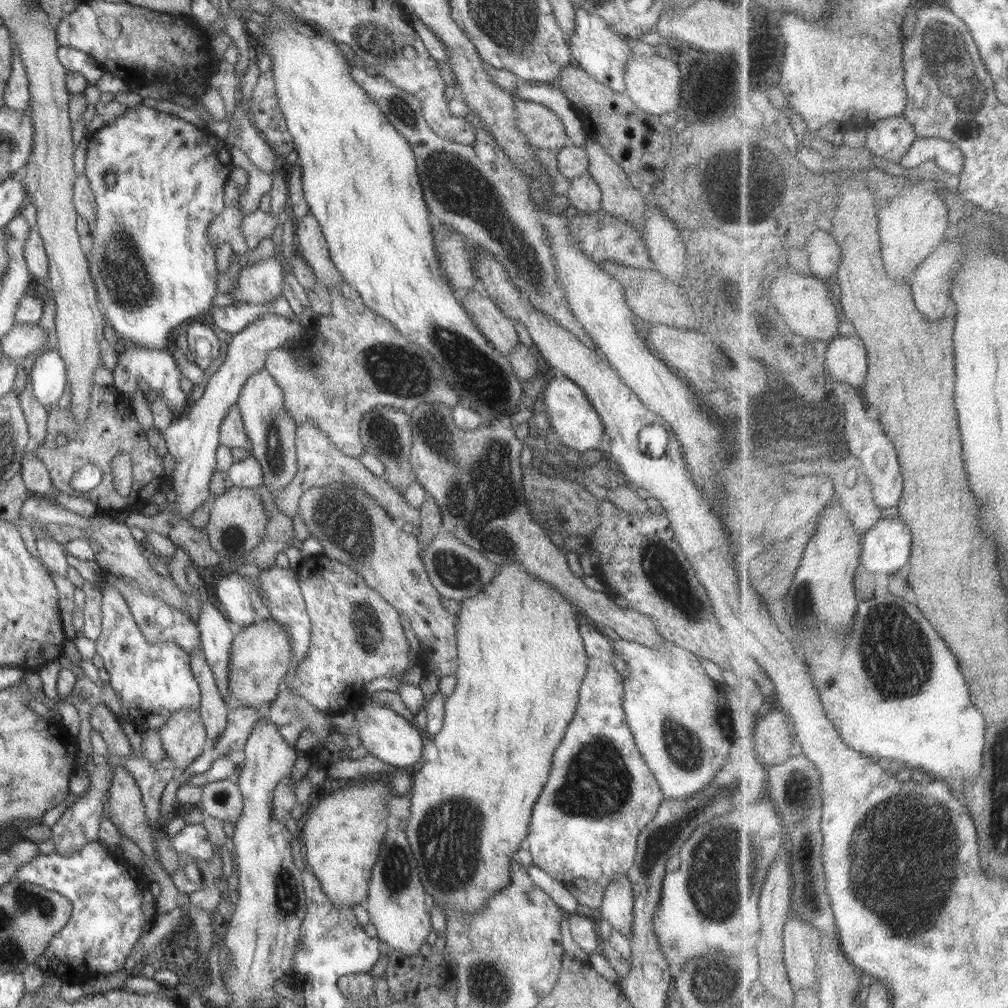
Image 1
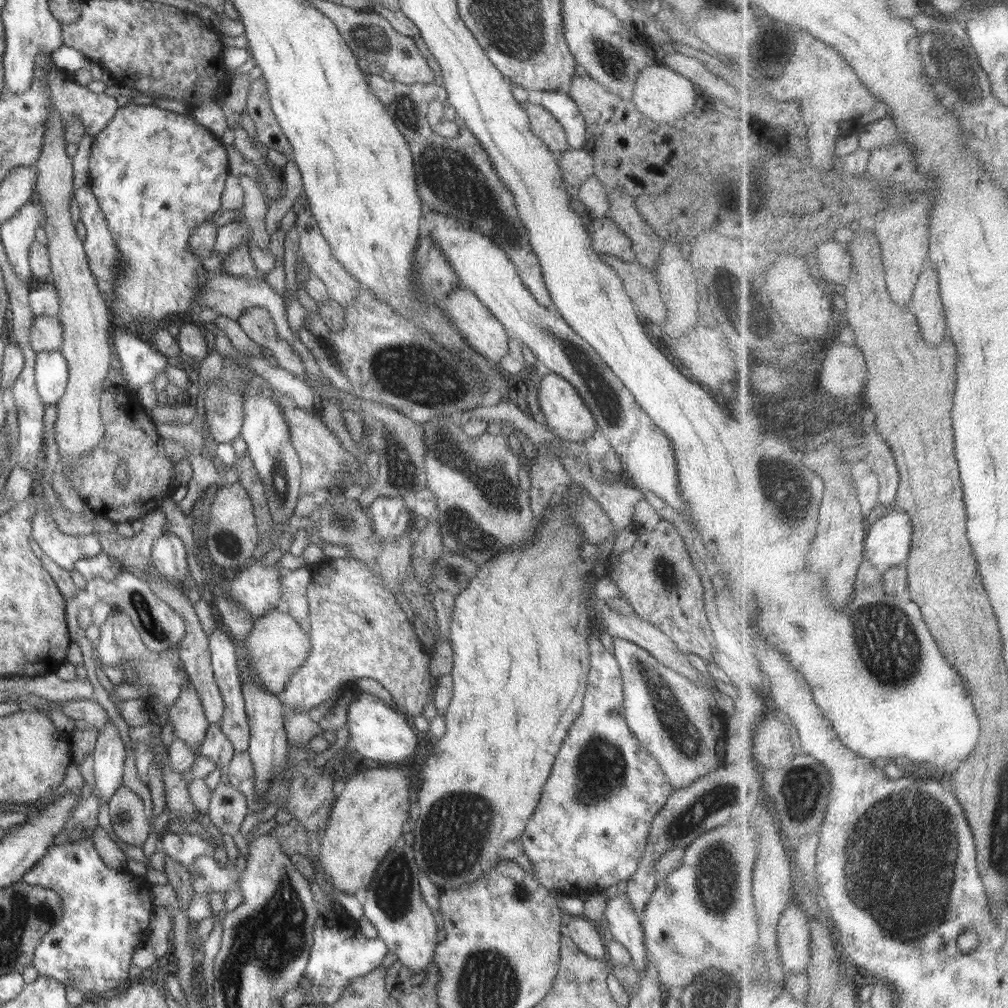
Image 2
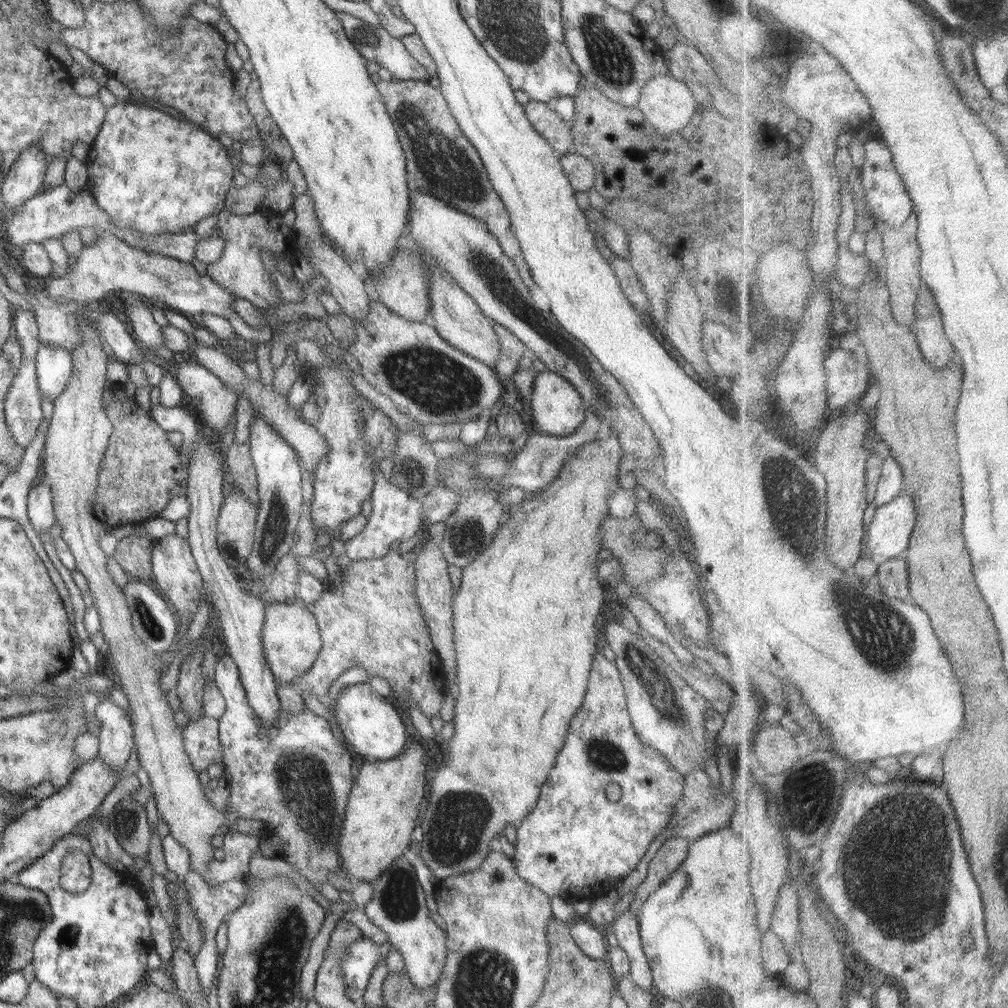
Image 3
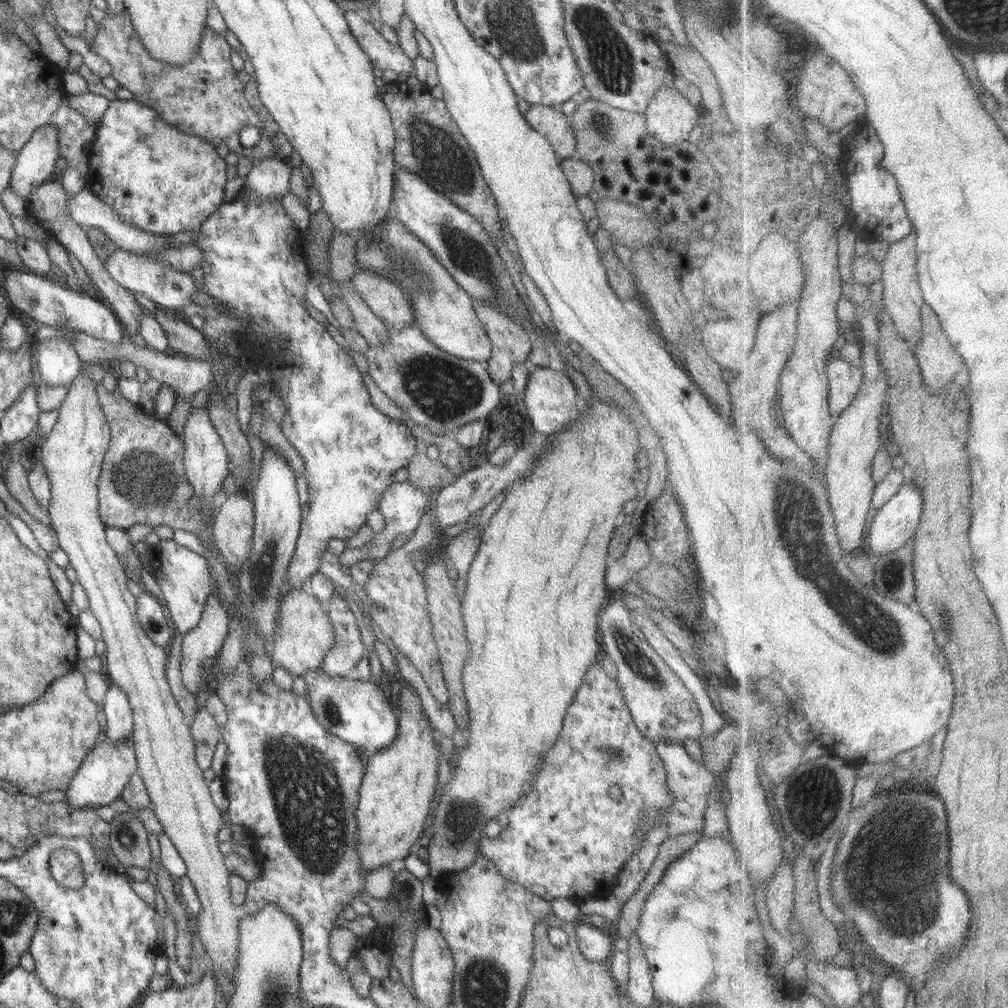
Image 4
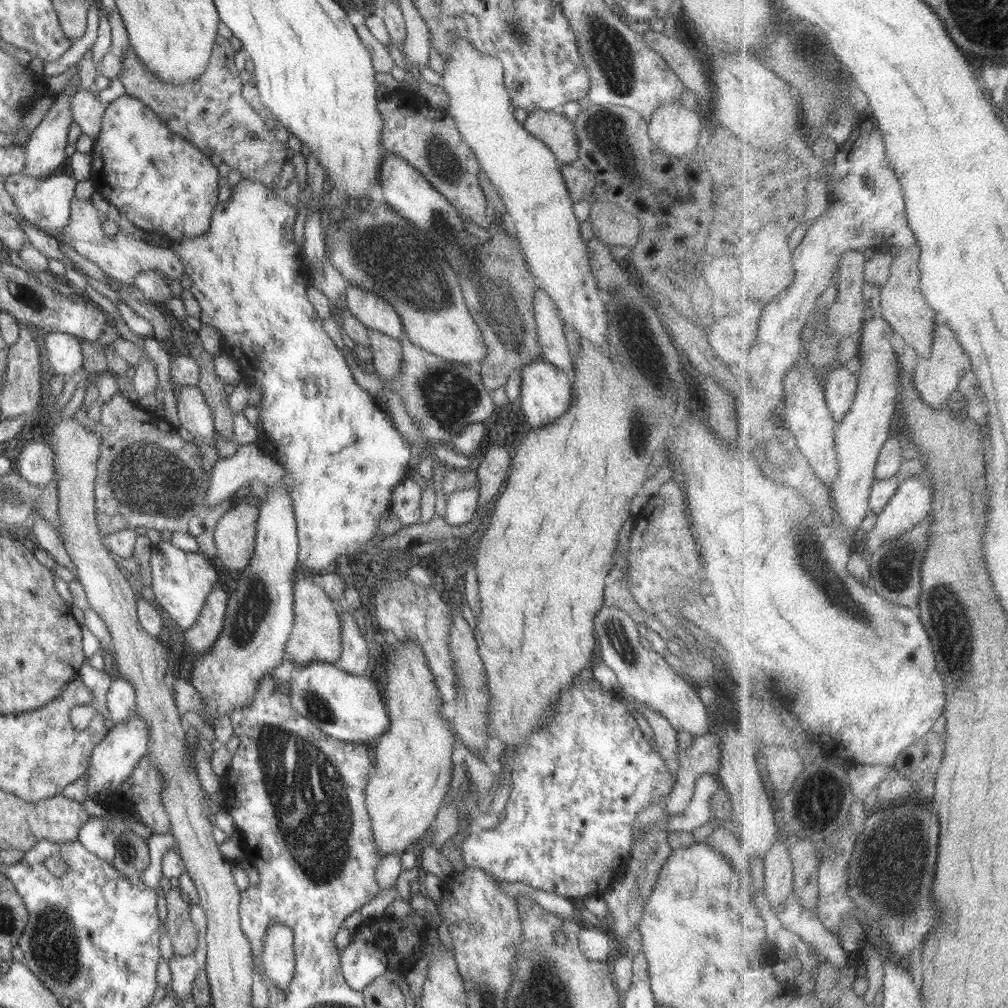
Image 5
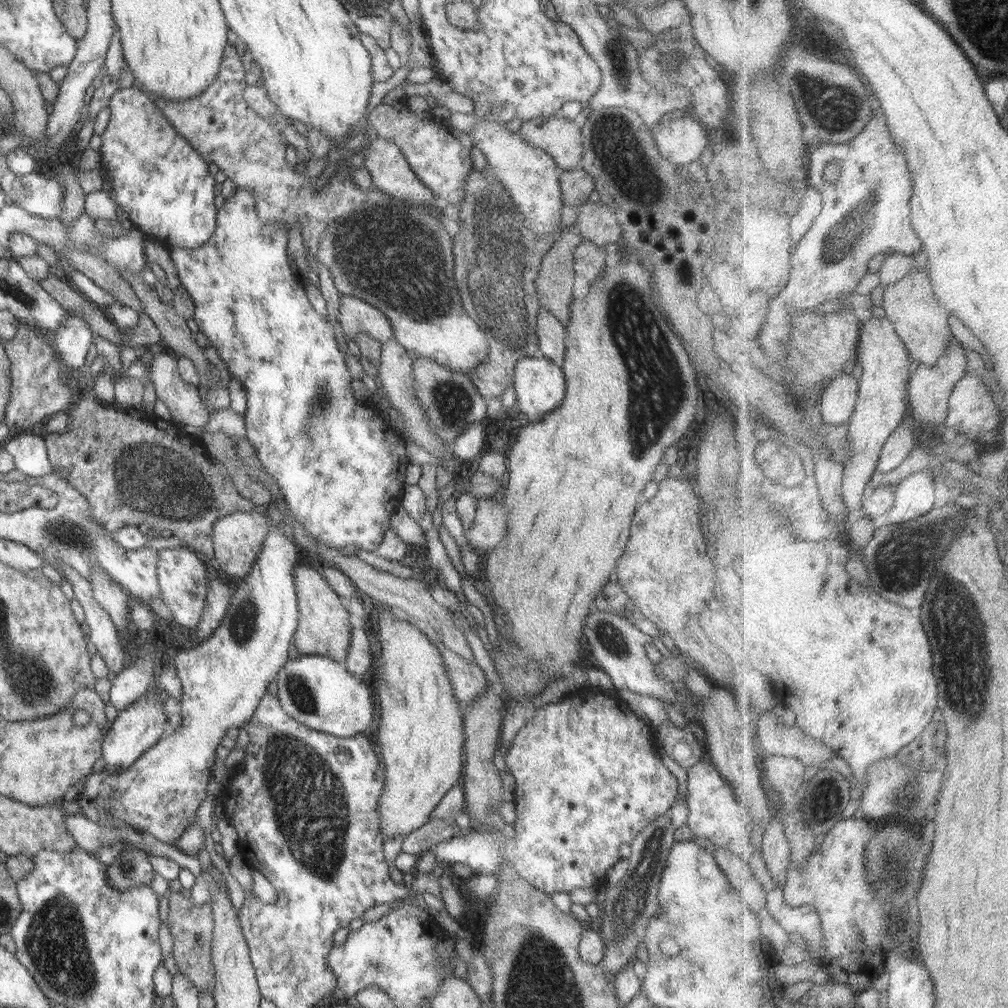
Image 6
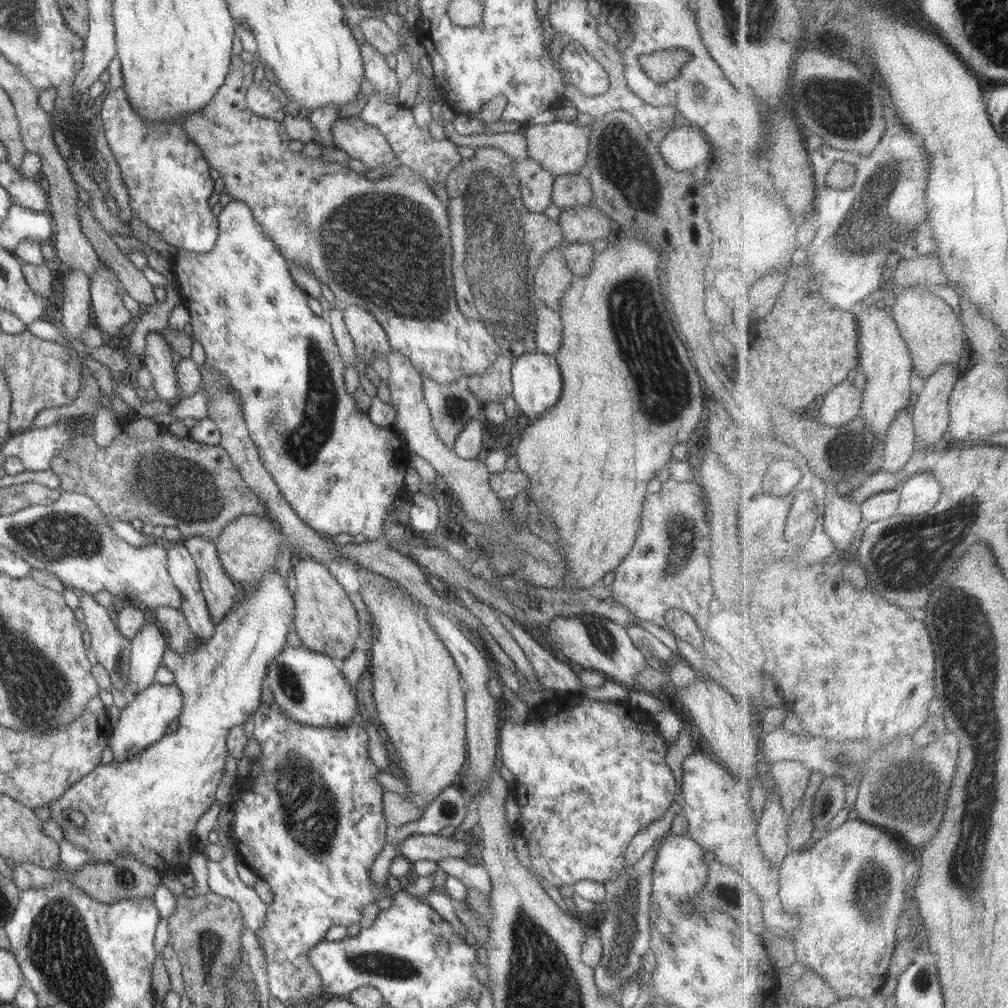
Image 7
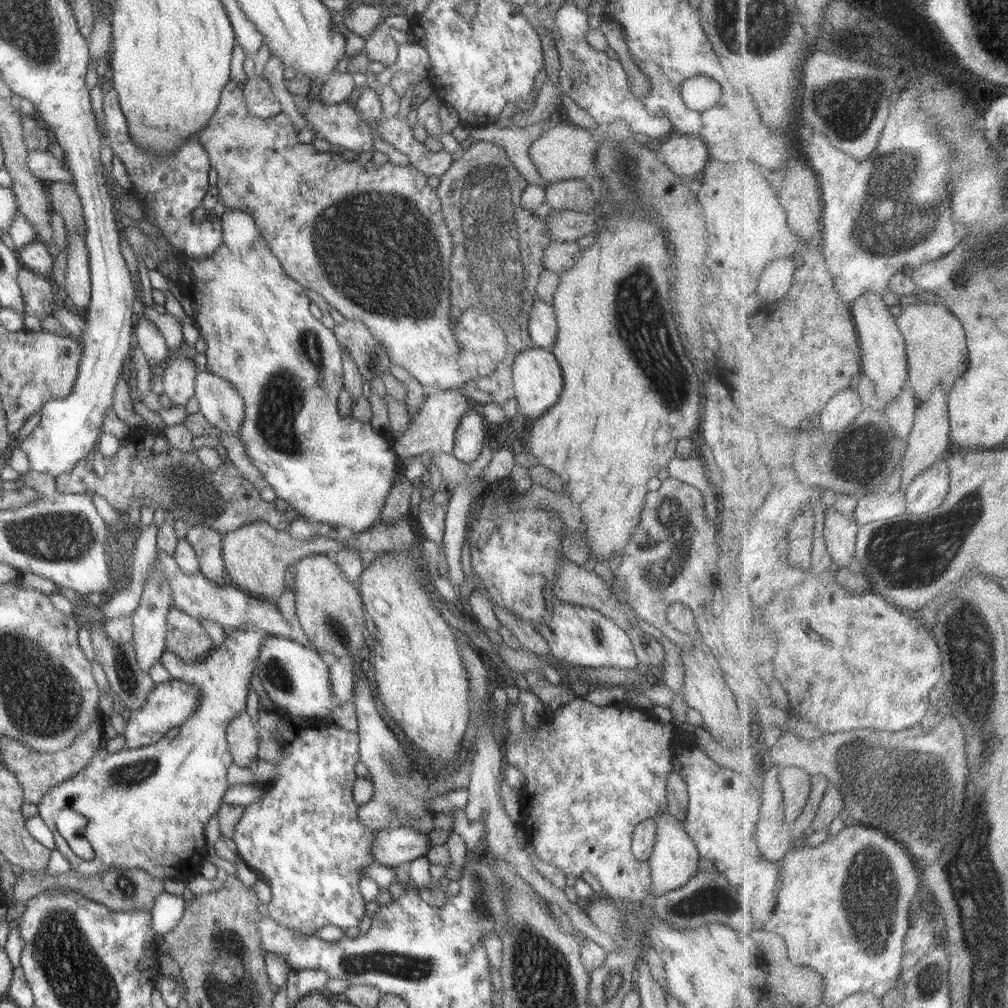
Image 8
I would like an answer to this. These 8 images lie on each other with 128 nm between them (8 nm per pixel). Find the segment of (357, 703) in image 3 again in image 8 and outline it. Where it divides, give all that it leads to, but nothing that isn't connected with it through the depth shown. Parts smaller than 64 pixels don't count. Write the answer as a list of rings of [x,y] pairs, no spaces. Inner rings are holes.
[[[268,636],[256,656],[256,674],[270,700],[283,714],[294,721],[324,719],[340,704],[332,701],[332,683],[329,682],[329,666],[318,651],[286,637]]]

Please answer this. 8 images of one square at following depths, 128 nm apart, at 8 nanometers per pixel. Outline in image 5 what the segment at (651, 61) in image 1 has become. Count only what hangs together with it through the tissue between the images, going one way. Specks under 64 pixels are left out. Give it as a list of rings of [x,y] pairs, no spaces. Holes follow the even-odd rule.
[[[681,101],[658,107],[651,118],[647,125],[649,137],[668,155],[690,156],[704,140],[717,140],[696,109],[684,107]]]

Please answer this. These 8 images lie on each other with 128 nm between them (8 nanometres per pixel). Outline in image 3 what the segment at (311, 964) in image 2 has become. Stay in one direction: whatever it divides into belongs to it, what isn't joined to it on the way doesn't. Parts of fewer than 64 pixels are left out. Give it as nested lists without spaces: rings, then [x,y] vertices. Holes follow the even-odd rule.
[[[364,936],[341,950],[339,970],[343,975],[346,996],[356,1004],[362,1002],[377,961],[386,957],[390,950],[389,943],[376,944]]]

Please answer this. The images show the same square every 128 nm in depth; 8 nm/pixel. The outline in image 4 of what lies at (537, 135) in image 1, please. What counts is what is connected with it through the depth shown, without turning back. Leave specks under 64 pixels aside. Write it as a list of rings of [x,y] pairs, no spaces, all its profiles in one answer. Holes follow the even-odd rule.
[[[532,105],[524,114],[528,125],[536,132],[544,135],[553,151],[563,159],[572,158],[575,153],[577,138],[570,125],[570,118],[553,107]]]

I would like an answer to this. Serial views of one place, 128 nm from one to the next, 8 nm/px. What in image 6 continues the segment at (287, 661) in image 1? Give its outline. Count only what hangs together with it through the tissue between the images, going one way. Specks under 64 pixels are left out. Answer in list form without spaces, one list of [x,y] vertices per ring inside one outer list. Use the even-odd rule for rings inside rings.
[[[297,565],[294,568],[293,577],[300,614],[294,635],[296,648],[302,655],[326,656],[342,663],[346,660],[350,639],[352,639],[352,623],[346,606],[340,596],[332,590],[332,586],[328,585],[321,576],[320,569],[311,568],[308,565]]]

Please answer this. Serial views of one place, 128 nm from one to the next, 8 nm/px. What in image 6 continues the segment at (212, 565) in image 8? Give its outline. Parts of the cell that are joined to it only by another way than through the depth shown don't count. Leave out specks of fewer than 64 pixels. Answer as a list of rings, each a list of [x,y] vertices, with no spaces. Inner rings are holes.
[[[212,568],[209,570],[208,586],[206,586],[205,605],[198,623],[197,630],[193,631],[195,638],[201,643],[217,630],[226,611],[230,607],[232,593],[224,581],[220,581],[218,574]]]

